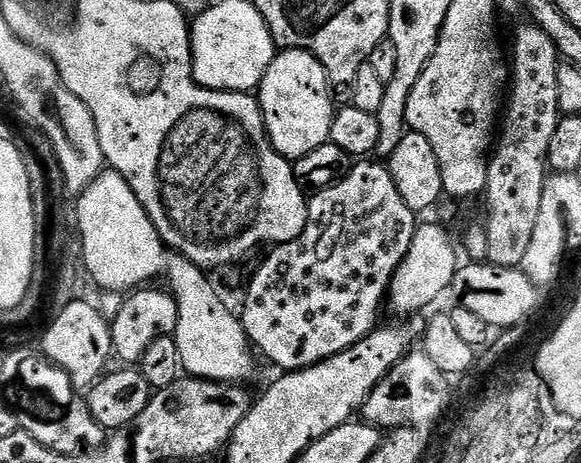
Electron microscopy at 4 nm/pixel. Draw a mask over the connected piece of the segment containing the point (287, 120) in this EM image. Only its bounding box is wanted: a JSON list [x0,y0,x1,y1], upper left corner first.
[259,48,335,162]

